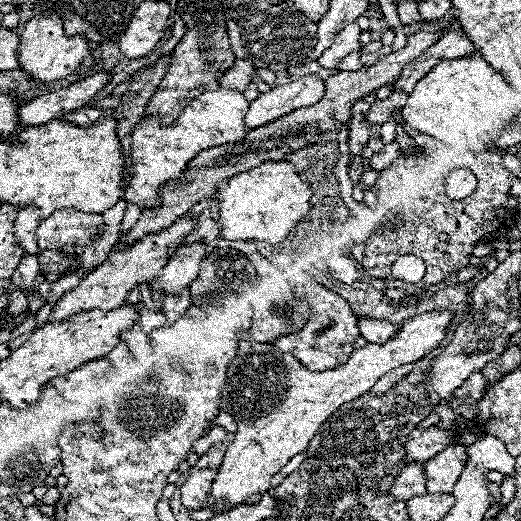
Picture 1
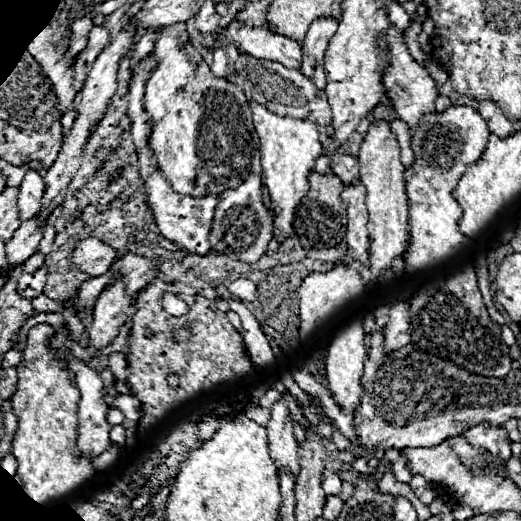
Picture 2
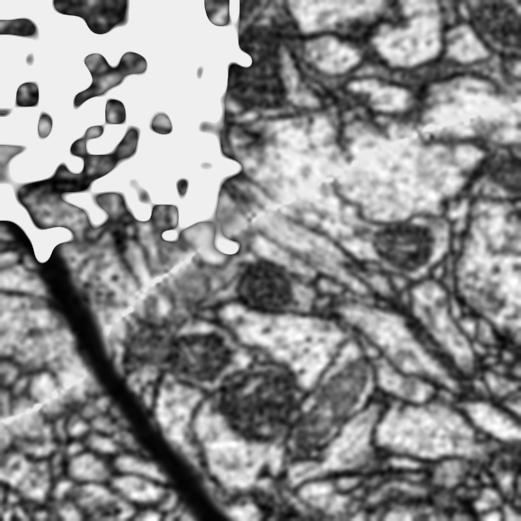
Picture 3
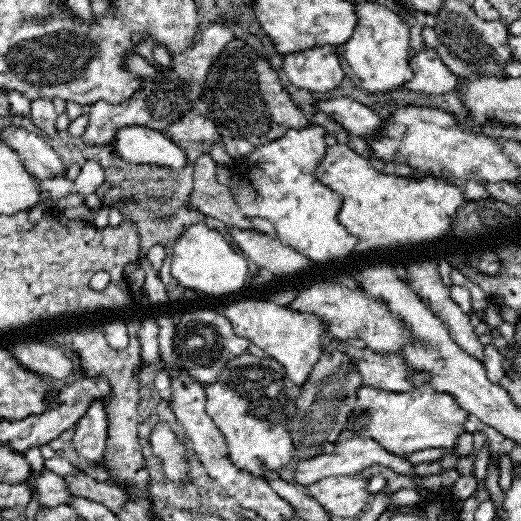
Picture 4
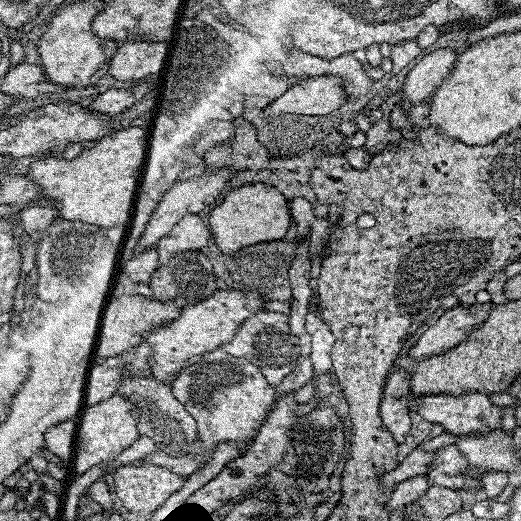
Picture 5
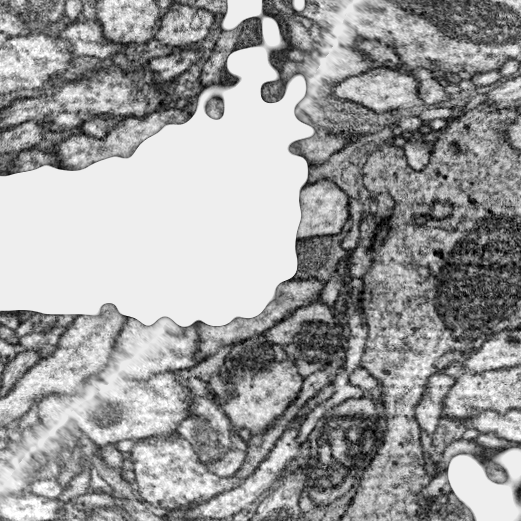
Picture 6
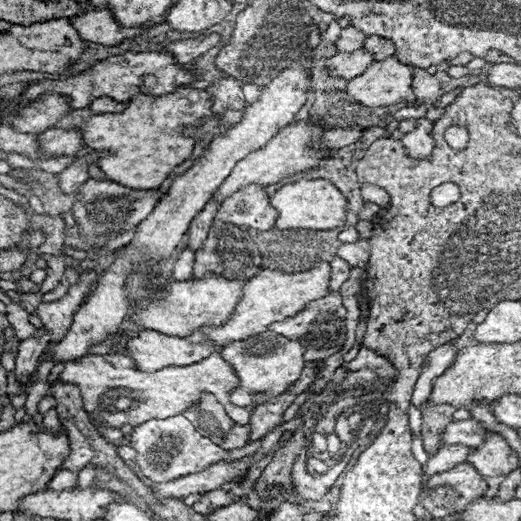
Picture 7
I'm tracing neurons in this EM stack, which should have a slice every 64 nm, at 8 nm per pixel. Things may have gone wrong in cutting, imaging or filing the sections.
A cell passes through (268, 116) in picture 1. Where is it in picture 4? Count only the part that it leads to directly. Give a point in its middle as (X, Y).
(136, 145)

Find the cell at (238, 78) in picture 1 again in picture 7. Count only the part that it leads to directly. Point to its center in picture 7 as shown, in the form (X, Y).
(349, 65)

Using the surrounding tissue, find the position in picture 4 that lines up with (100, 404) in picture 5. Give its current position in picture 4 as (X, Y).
(373, 395)

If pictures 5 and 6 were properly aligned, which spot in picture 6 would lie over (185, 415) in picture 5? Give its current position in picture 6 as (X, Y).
(218, 410)

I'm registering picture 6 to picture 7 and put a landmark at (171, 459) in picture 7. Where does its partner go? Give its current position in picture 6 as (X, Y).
(169, 486)

